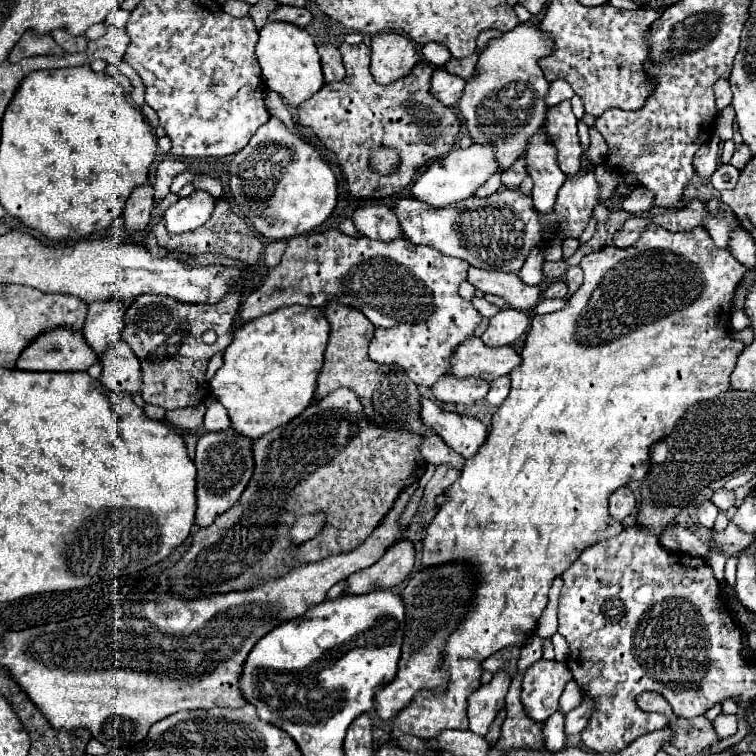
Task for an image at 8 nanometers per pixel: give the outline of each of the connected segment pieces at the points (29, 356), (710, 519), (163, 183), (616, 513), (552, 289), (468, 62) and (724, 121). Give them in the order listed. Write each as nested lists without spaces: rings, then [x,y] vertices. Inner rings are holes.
[[[56,326],[54,330],[46,330],[44,334],[36,336],[20,354],[16,368],[18,370],[32,370],[32,372],[82,372],[88,370],[98,356],[86,344],[84,336],[68,326]]]
[[[704,502],[700,508],[698,508],[698,522],[706,528],[710,528],[714,524],[718,516],[718,508],[712,504],[712,502]]]
[[[170,158],[162,160],[156,166],[156,172],[154,172],[154,204],[160,204],[160,200],[166,196],[174,176],[180,174],[182,170],[188,170],[188,168],[190,168],[190,164],[180,162],[180,160],[170,160]]]
[[[620,488],[610,496],[610,516],[618,522],[622,522],[632,512],[634,506],[636,506],[636,500],[630,488]]]
[[[554,280],[544,292],[542,292],[542,296],[544,298],[564,298],[564,294],[566,294],[566,282],[564,280]]]
[[[474,54],[468,56],[468,58],[460,58],[460,60],[458,58],[450,58],[450,62],[444,64],[444,70],[468,80],[472,76],[472,72],[474,72],[474,64],[476,64],[476,56]]]
[[[726,106],[718,118],[716,118],[716,134],[720,134],[722,140],[732,138],[732,124],[734,124],[734,106]]]

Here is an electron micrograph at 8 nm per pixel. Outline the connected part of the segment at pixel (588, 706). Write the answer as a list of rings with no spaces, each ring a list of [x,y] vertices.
[[[586,700],[582,702],[580,706],[576,706],[574,710],[570,710],[566,716],[564,716],[564,730],[566,730],[566,736],[572,736],[572,734],[578,734],[584,730],[588,718],[592,714],[592,702]]]

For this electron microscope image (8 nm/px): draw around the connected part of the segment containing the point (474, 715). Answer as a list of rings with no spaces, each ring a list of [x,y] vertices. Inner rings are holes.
[[[496,674],[490,684],[480,686],[470,698],[468,698],[468,720],[470,720],[470,732],[486,736],[492,720],[504,706],[504,698],[510,686],[510,678],[506,674]]]

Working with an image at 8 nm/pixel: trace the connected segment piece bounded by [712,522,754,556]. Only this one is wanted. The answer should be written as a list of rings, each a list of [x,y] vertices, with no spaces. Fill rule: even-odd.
[[[730,522],[726,530],[712,532],[712,540],[720,548],[720,552],[724,552],[726,556],[732,556],[732,554],[738,556],[744,548],[748,548],[754,542],[754,534],[746,534],[736,524]]]

